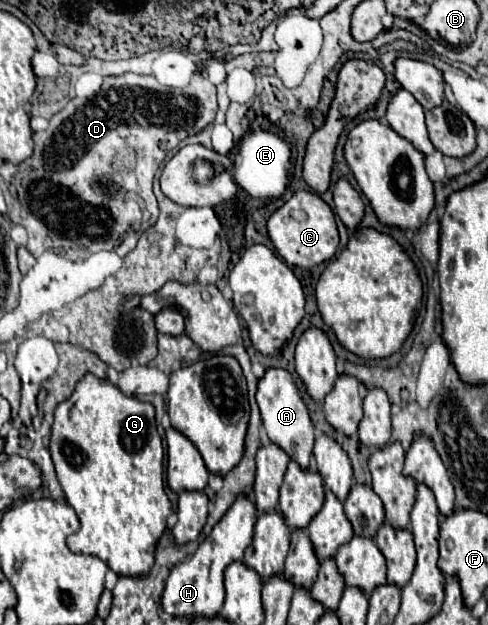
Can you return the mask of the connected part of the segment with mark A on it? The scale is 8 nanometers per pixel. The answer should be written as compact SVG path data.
M269 367L257 383L255 399L257 399L257 405L261 409L263 427L269 435L269 439L279 443L287 451L287 455L291 459L295 459L301 467L309 467L311 465L313 441L315 441L315 427L313 427L309 409L301 399L301 393L297 389L297 383L295 383L293 375L287 369Z

